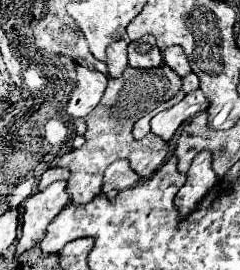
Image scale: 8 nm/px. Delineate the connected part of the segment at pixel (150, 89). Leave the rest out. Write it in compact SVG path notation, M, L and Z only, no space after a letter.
M165 65L149 69L149 71L137 71L133 67L127 67L119 79L109 79L109 85L101 97L101 103L85 117L85 123L87 123L85 143L79 149L65 153L57 161L61 163L61 167L67 167L70 171L67 191L75 205L89 203L101 193L103 171L115 159L127 159L131 169L141 179L147 179L149 175L155 173L155 169L159 169L165 163L171 151L169 145L147 145L145 141L137 141L131 129L137 119L147 115L161 101L171 99L179 89L181 89L181 77L177 77Z

